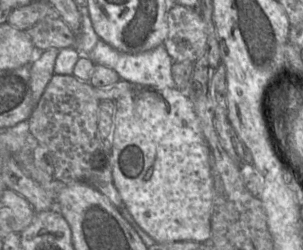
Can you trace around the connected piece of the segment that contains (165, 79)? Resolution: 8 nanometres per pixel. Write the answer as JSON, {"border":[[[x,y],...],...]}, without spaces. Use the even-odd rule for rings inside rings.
{"border":[[[99,39],[88,57],[117,72],[121,80],[134,85],[175,88],[171,75],[172,58],[164,46],[139,54],[120,52]]]}

